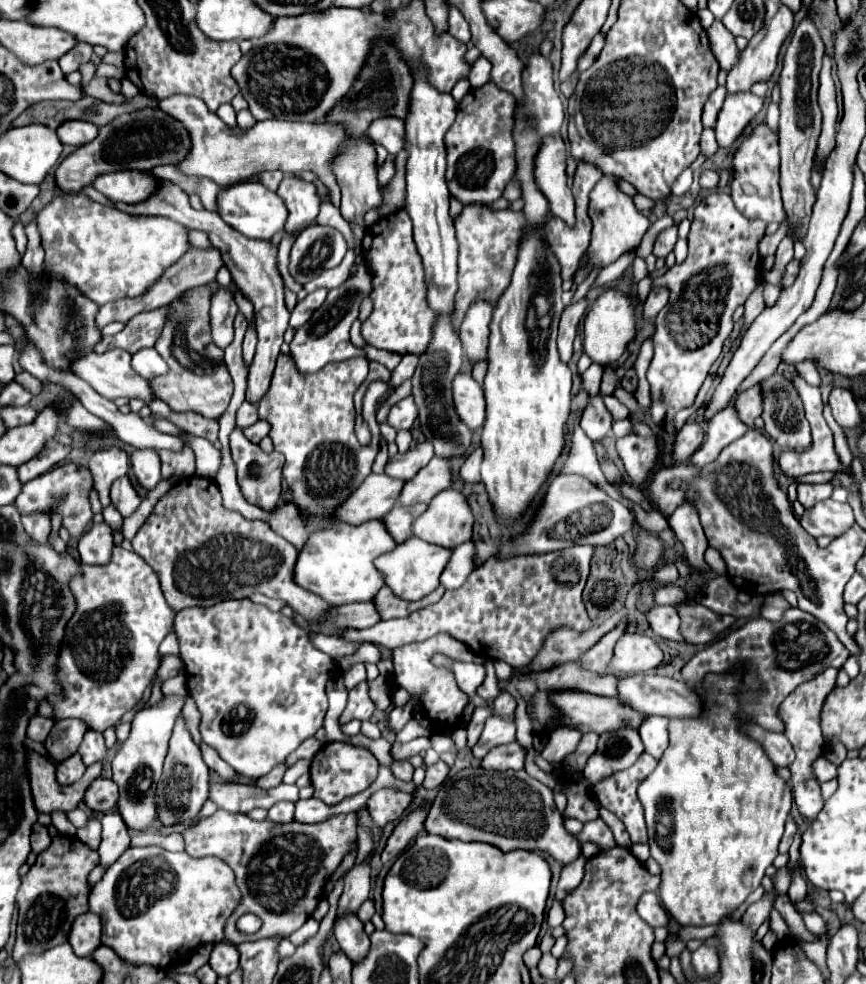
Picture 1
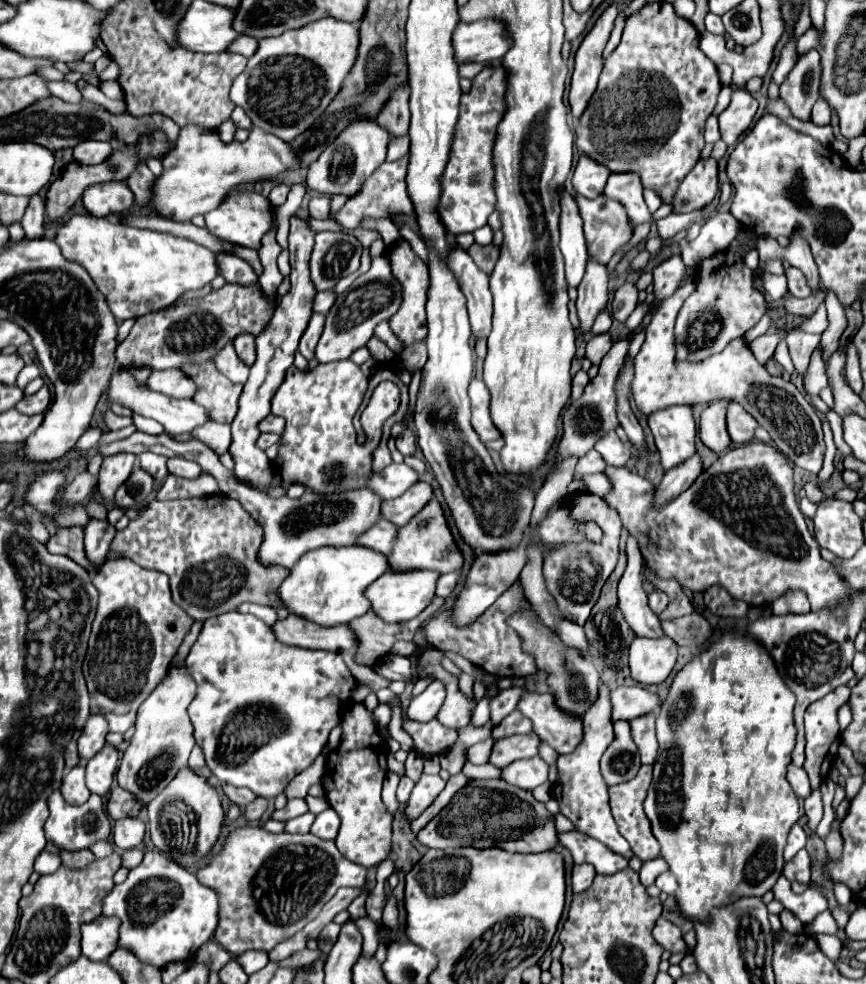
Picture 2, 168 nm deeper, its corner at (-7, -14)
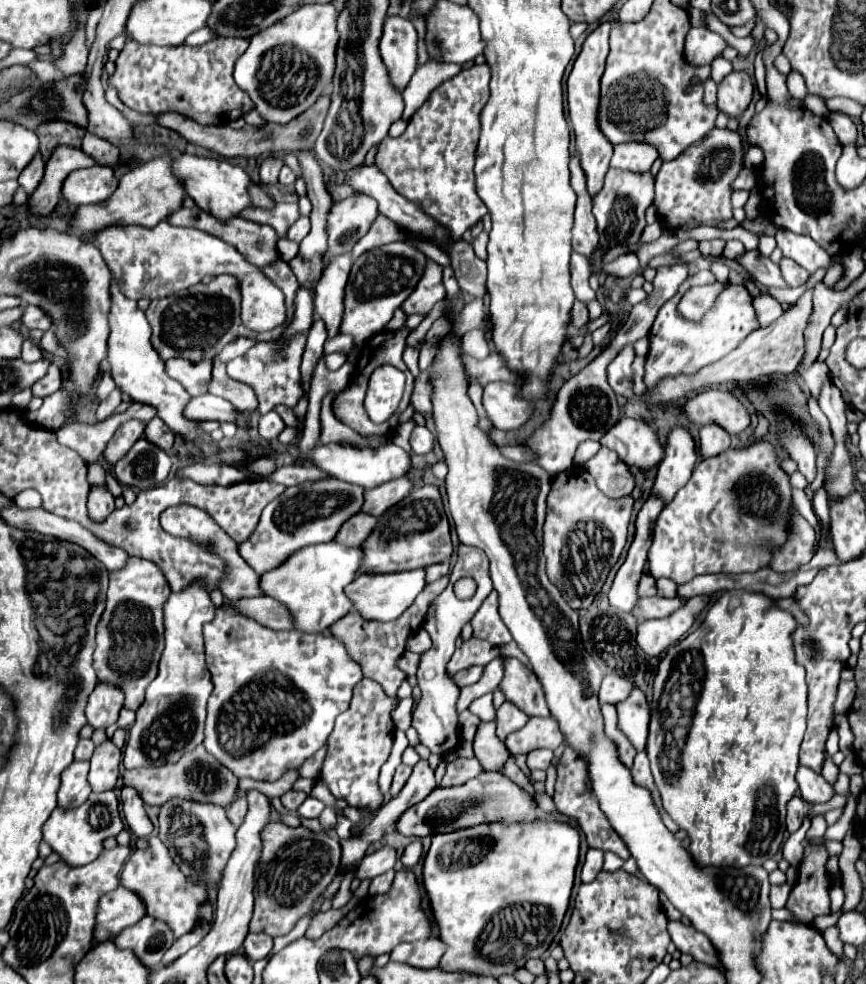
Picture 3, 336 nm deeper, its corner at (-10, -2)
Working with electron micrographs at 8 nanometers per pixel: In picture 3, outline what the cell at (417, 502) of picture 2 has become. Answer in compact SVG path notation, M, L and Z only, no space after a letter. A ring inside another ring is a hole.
M399 477L399 479L387 481L379 487L367 489L361 511L369 513L373 517L379 517L379 515L383 515L383 511L387 511L387 507L393 507L395 503L399 503L399 499L403 499L403 495L407 495L411 489L413 489L413 485L407 477Z

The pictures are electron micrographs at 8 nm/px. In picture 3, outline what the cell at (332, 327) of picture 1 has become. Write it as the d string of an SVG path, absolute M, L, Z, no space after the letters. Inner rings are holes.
M393 241L383 247L371 249L355 259L349 283L345 287L345 315L341 323L341 333L351 335L355 345L361 347L367 339L385 329L391 321L393 311L411 295L417 281L423 275L429 257L419 251L413 243Z

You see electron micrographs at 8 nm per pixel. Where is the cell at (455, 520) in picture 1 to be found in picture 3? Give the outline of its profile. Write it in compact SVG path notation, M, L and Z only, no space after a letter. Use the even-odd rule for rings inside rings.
M435 485L413 489L395 507L377 517L377 525L363 541L361 549L363 561L359 573L397 573L447 561L453 553L453 545L439 489Z

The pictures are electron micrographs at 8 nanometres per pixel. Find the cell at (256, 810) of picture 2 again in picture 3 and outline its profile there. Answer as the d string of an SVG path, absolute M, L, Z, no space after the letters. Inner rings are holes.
M239 795L237 799L235 799L235 803L231 803L231 807L227 809L227 819L235 825L235 827L239 827L241 823L243 823L243 815L247 813L247 799L245 799L245 795Z

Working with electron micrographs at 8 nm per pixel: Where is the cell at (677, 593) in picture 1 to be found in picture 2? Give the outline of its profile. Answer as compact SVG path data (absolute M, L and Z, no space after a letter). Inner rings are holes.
M652 591L650 595L648 595L648 605L652 607L652 611L656 613L656 615L660 615L666 607L668 607L668 603L670 603L670 597L666 595L666 593L662 593L662 591Z

